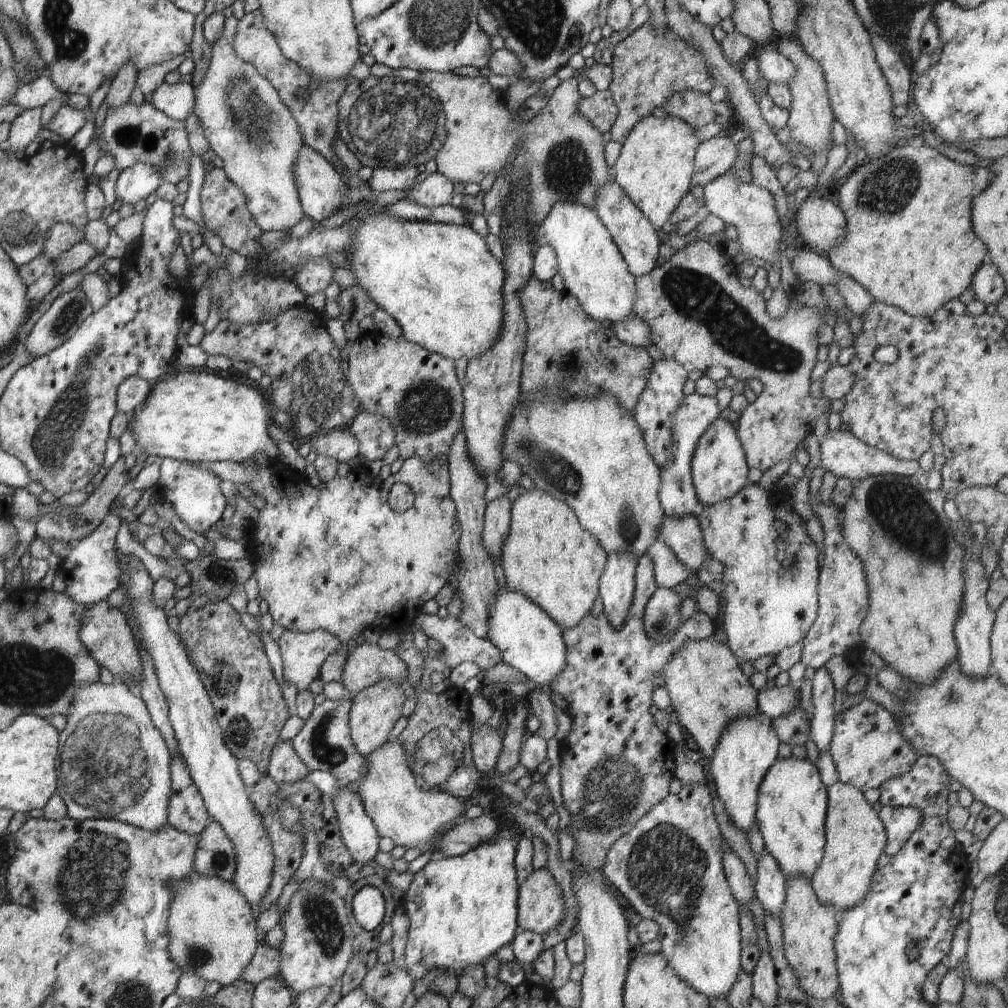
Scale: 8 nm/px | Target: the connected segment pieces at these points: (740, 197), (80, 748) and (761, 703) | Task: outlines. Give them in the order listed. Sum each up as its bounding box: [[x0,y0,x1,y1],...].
[[704,173,783,264],[56,680,172,831],[757,683,800,719]]

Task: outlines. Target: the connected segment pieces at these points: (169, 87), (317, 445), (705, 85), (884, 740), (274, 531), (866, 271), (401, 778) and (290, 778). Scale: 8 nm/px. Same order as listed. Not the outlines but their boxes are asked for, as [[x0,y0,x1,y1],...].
[[148,81,195,121],[310,428,360,463],[608,19,714,145],[829,699,919,793],[244,453,461,683],[825,144,990,319],[358,741,467,857],[267,740,309,784]]

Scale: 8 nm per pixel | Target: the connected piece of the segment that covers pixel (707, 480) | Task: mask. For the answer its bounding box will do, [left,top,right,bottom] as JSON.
[691,416,750,506]

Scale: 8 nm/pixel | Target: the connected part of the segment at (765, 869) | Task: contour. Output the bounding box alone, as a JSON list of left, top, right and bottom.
[755,848,787,917]

